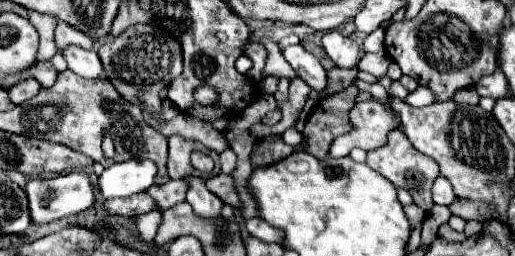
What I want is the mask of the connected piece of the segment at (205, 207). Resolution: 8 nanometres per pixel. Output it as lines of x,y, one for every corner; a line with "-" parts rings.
186,175
184,181
188,183
186,201
194,207
196,215
208,217
208,219
218,217
220,209
222,209
222,201
214,193
208,191
204,179
202,177
194,177
194,175

